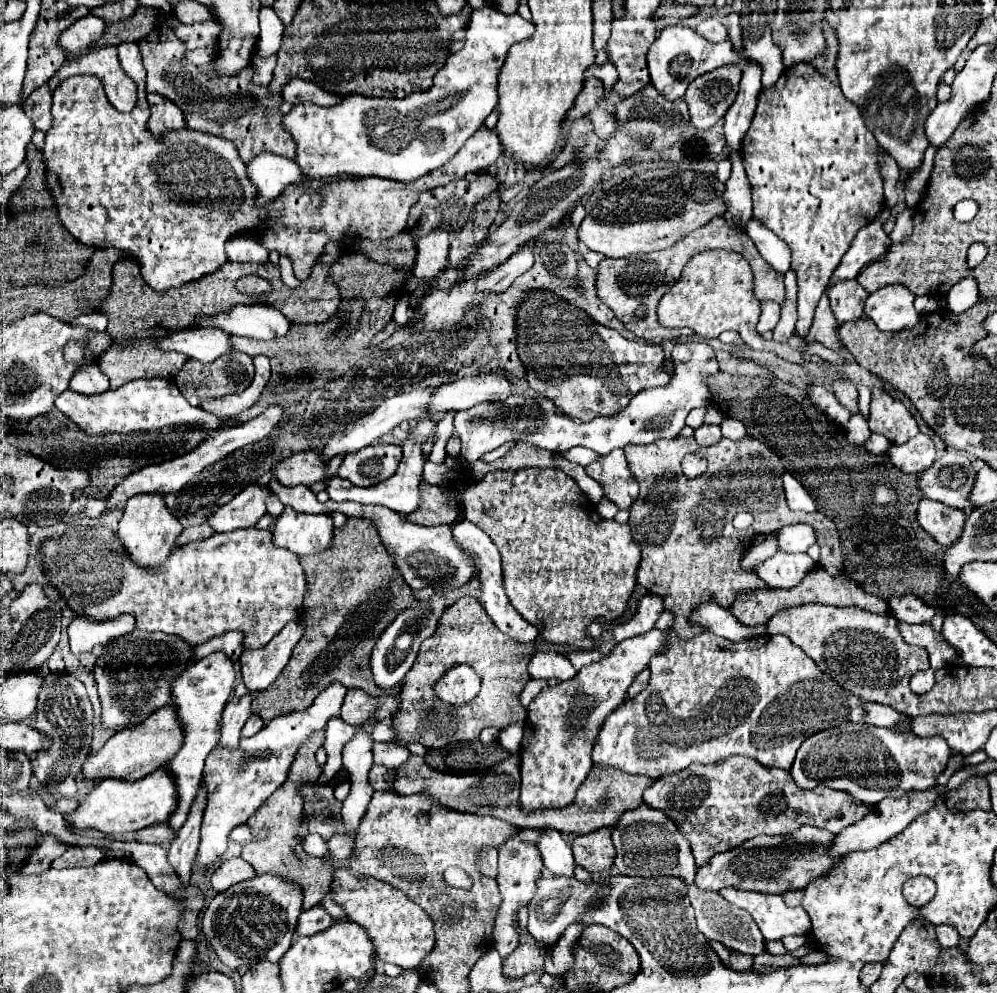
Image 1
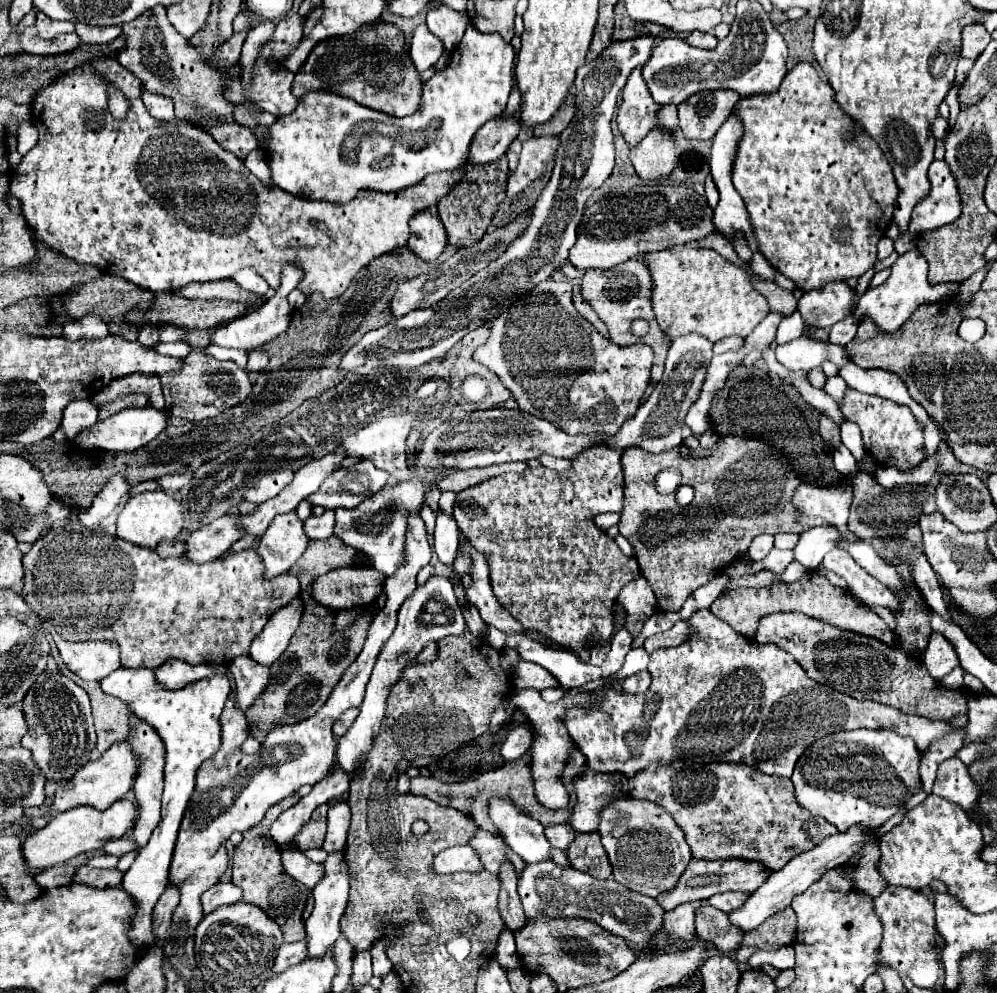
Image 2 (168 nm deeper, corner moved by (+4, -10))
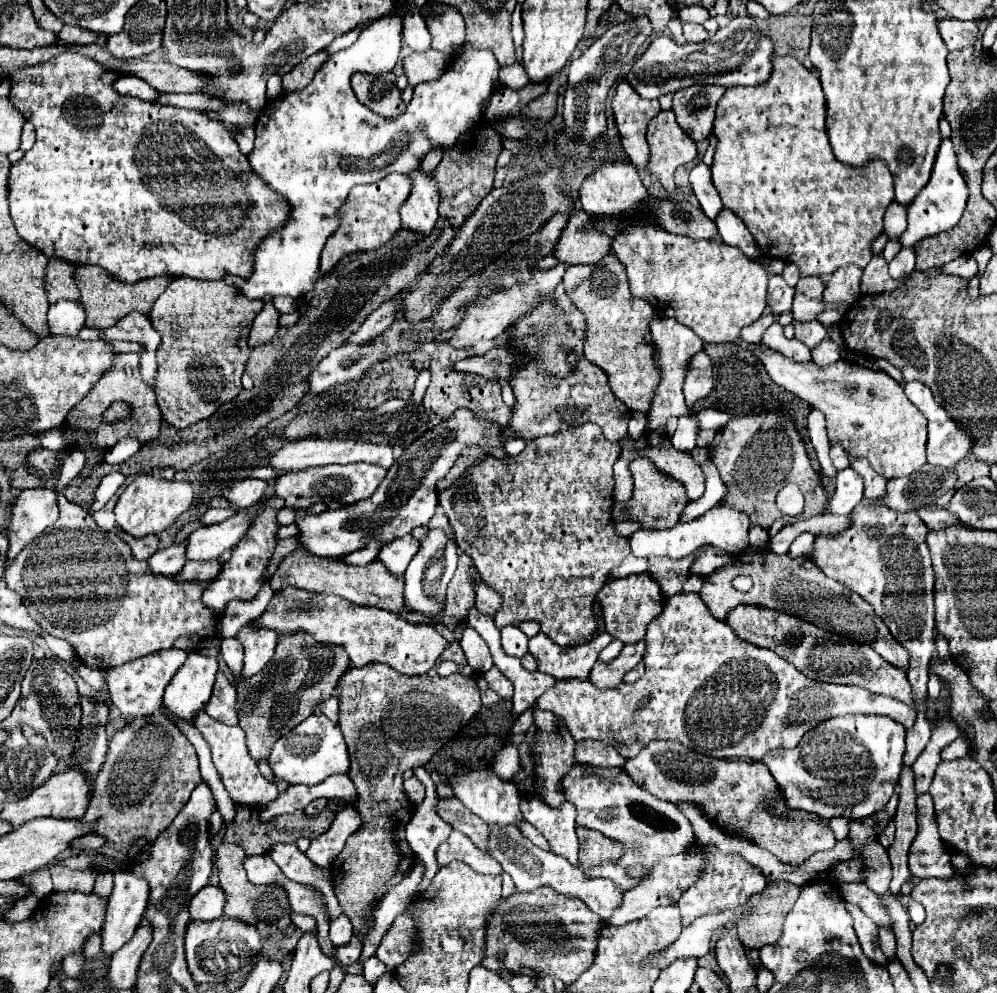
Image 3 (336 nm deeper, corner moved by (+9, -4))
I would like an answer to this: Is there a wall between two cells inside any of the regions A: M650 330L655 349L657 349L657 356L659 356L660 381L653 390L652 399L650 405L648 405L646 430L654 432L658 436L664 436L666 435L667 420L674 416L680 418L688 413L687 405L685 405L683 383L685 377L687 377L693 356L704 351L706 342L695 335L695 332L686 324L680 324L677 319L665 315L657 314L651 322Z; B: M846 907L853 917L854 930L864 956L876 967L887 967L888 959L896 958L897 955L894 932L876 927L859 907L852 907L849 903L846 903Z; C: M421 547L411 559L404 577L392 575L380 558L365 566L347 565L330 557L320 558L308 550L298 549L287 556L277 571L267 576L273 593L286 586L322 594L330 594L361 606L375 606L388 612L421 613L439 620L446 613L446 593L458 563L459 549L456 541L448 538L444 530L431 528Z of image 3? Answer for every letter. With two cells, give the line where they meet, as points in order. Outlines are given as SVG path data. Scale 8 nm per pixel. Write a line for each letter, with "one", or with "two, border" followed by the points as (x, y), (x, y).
A: one
B: two, border (879, 928), (878, 945), (889, 958)
C: two, border (404, 577), (402, 593), (403, 606), (406, 611)

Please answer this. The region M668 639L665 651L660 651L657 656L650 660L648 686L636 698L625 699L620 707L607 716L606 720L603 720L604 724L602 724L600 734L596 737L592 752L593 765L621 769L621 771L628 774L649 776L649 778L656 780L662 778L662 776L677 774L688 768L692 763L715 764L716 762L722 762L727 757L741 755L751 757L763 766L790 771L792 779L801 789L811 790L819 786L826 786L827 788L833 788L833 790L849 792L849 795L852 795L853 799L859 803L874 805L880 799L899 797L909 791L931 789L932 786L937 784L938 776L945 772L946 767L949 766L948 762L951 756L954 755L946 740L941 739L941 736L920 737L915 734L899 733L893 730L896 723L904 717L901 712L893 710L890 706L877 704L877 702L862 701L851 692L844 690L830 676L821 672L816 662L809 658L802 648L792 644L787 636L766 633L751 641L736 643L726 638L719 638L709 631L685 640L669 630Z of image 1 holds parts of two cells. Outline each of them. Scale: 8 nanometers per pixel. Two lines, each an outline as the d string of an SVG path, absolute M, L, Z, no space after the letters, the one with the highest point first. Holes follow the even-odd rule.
M669 630L668 639L665 651L660 651L657 653L657 656L654 656L650 660L648 666L648 669L650 669L648 686L636 698L625 699L625 702L620 707L607 716L606 720L603 720L604 724L602 724L600 734L596 737L592 752L593 765L621 769L621 771L628 774L649 776L649 778L656 780L657 778L662 778L662 776L677 774L688 768L692 763L703 765L715 764L716 762L722 762L727 757L741 755L751 757L760 764L763 764L763 766L789 771L794 763L797 750L806 738L812 737L816 732L821 732L822 730L827 730L844 723L865 723L872 726L893 728L904 717L901 712L893 710L890 706L877 704L877 702L862 701L851 692L847 692L844 688L841 688L840 684L837 684L830 676L825 675L824 672L821 672L816 662L812 658L809 658L802 648L792 644L787 636L766 633L751 641L736 643L726 638L719 638L709 631L702 632L698 636L685 640Z
M844 723L806 738L789 771L801 789L826 786L849 792L859 803L874 805L880 799L931 789L949 766L952 755L953 751L941 736L920 737L899 733L893 728Z

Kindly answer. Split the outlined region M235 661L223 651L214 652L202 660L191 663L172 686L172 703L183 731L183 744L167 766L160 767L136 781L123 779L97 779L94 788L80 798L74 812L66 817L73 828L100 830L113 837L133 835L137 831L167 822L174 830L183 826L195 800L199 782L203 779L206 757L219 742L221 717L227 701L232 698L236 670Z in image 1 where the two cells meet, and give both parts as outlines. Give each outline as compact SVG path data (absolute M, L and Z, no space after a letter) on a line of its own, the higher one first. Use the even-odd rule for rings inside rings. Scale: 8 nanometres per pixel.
M217 651L191 663L191 667L185 669L185 672L173 681L172 703L185 736L180 751L166 766L177 787L177 808L168 819L168 825L174 830L178 830L186 822L199 782L203 779L206 757L219 742L222 712L226 702L232 698L236 684L234 664L235 661L225 656L223 651Z
M160 767L136 781L123 779L97 779L94 788L80 798L74 812L66 817L73 828L100 830L113 837L133 835L137 831L167 822L177 808L177 787L167 767Z

